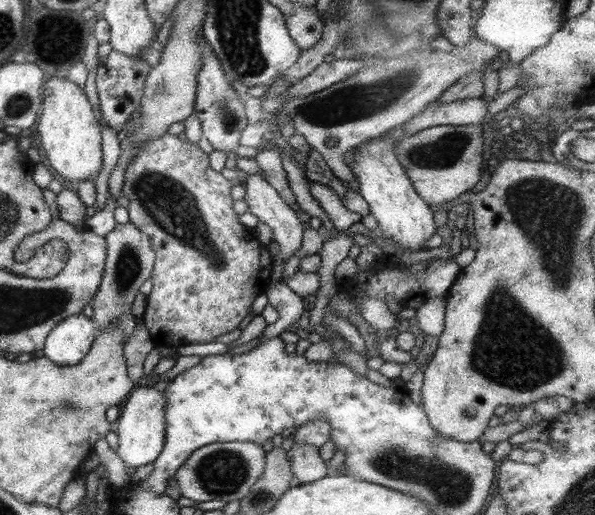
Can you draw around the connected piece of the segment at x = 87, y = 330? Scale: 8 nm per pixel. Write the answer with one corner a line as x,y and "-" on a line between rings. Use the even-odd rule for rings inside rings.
84,314
60,321
43,344
44,356
60,366
77,365
92,348
101,331

